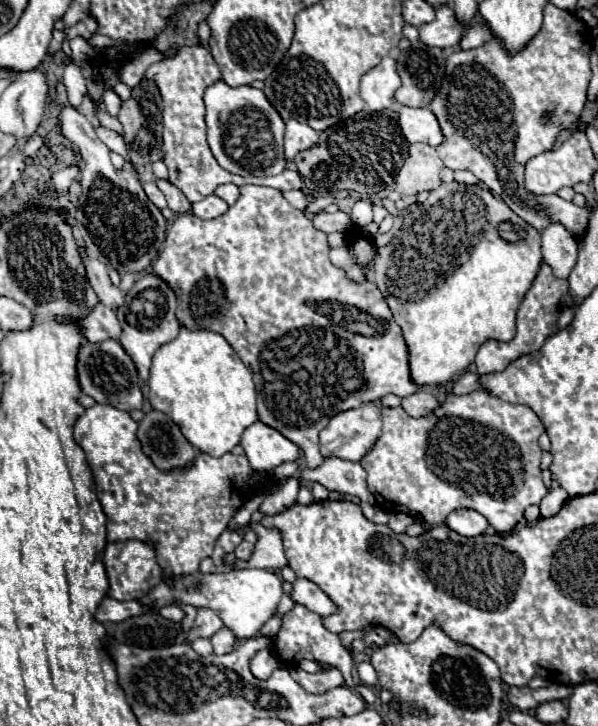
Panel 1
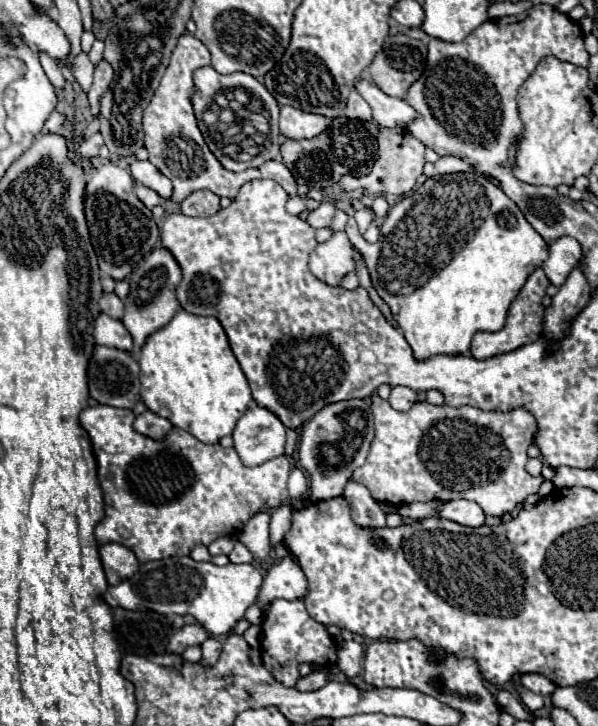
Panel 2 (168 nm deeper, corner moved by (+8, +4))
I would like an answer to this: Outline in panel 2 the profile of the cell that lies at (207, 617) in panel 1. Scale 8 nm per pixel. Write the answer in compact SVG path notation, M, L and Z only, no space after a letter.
M200 624L184 626L184 628L180 628L180 630L170 638L170 642L168 642L168 646L166 646L166 652L170 652L170 654L182 654L184 648L188 648L188 646L198 646L198 644L202 644L206 638L208 638L208 632L204 630L204 626L200 626Z

